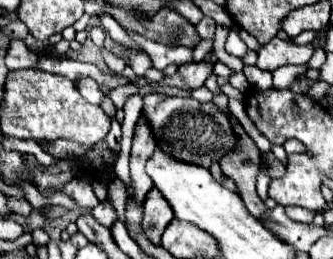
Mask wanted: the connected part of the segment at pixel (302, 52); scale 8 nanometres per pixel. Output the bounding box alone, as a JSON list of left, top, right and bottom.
[257,37,313,72]

